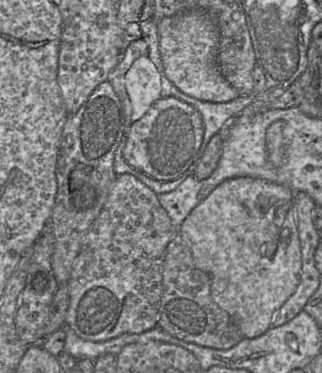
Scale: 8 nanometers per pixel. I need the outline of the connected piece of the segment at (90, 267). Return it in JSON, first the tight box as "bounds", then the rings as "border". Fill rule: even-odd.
{"bounds":[64,173,178,342],"border":[[[126,173],[118,175],[100,214],[94,220],[85,235],[80,252],[73,263],[73,268],[67,283],[69,305],[64,326],[70,327],[79,337],[93,342],[108,341],[122,334],[140,334],[158,326],[159,309],[163,291],[164,257],[167,245],[175,237],[177,231],[178,229],[172,225],[167,212],[160,205],[157,195],[149,187],[132,174]]]}

